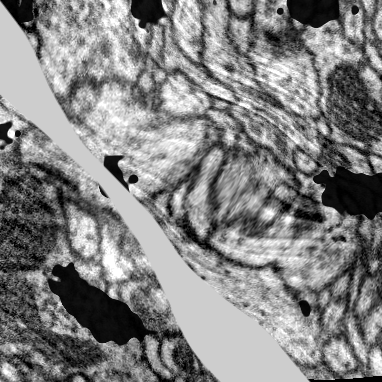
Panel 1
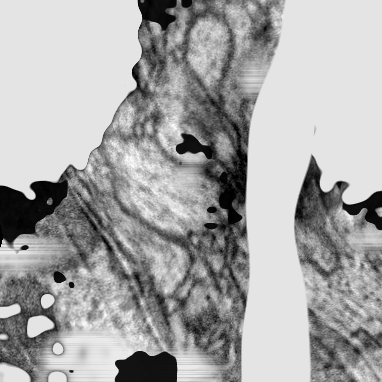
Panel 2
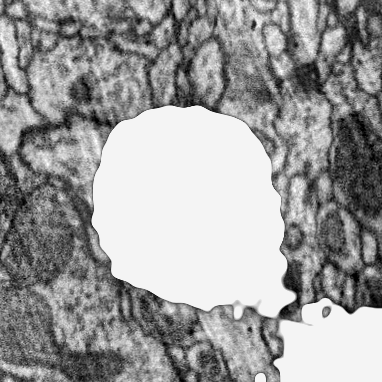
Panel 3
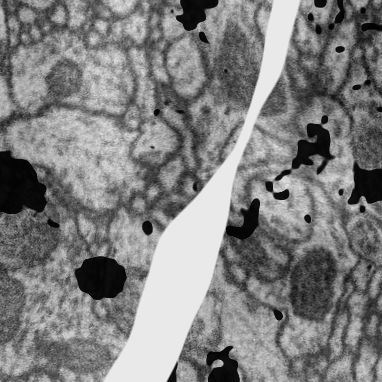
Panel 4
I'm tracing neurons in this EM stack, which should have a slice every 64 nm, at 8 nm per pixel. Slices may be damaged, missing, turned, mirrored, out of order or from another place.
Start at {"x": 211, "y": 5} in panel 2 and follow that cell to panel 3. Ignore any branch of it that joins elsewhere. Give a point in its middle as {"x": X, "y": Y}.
{"x": 276, "y": 39}

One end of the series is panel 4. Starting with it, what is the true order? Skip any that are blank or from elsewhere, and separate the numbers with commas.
4, 3, 1, 2

